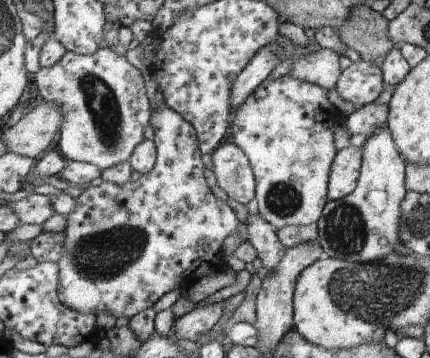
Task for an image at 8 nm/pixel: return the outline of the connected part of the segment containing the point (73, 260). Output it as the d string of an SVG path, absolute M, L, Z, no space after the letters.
M160 104L154 111L152 111L151 125L155 129L155 142L158 150L158 157L156 165L152 171L142 174L138 179L132 179L126 183L115 184L114 182L98 183L95 186L90 185L83 191L75 191L77 204L75 210L66 217L67 226L62 234L65 235L64 240L64 255L60 259L60 273L59 273L59 294L60 299L64 302L66 307L72 308L74 311L83 314L100 313L100 311L108 311L109 314L117 317L134 318L145 309L152 308L152 305L162 299L168 291L174 289L181 289L196 280L206 278L209 275L216 274L228 267L222 265L224 257L222 257L222 245L227 241L226 237L233 236L238 231L238 219L234 215L234 211L226 204L226 200L218 199L212 193L212 185L208 183L206 175L204 175L204 159L202 159L203 151L200 147L199 135L196 128L187 120L184 119L180 112L172 109L168 104Z

